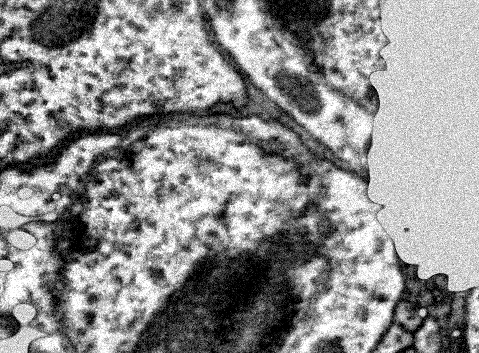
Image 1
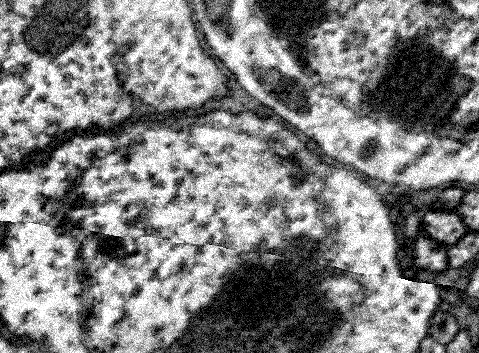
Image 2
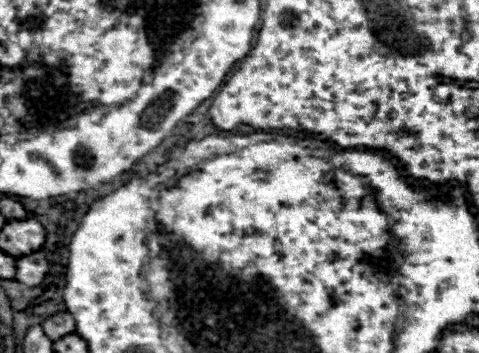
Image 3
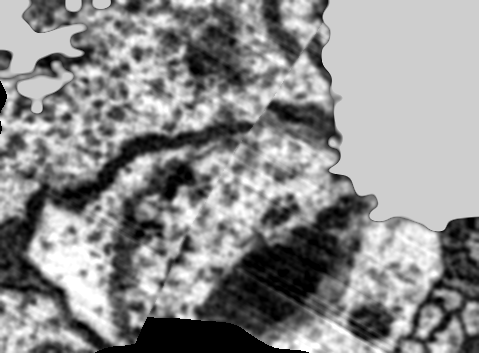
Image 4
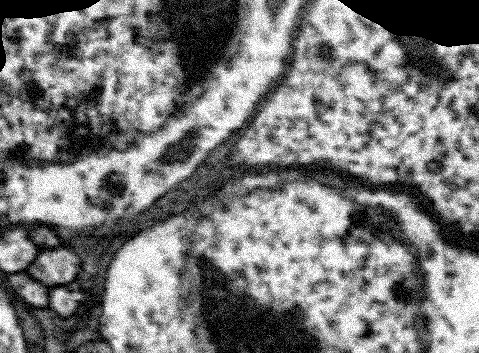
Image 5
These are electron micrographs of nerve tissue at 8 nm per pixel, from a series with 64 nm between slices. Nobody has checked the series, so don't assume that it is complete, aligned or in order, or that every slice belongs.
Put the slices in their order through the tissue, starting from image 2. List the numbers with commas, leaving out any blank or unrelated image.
2, 1, 3, 5, 4

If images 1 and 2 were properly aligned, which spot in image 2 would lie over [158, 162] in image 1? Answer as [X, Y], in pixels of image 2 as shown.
[154, 170]

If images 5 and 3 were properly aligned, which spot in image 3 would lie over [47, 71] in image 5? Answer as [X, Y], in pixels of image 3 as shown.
[11, 45]

